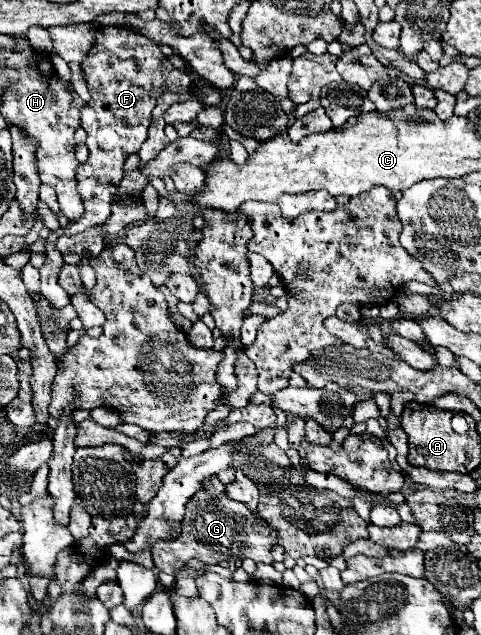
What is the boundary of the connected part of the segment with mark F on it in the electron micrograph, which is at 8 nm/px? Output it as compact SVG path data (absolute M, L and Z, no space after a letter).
M105 26L95 34L95 44L83 60L83 70L87 72L87 86L91 102L81 110L81 126L87 130L89 160L77 168L77 192L83 198L85 214L79 222L71 222L67 230L59 228L47 238L47 260L41 266L41 294L51 302L55 310L69 304L69 294L59 286L57 274L63 268L63 256L55 250L55 240L61 234L79 234L95 224L103 224L111 216L111 200L123 178L123 164L129 154L139 152L141 144L147 140L147 128L151 124L151 110L157 98L165 90L175 90L185 94L189 90L189 76L175 70L159 44L131 32L121 26Z

